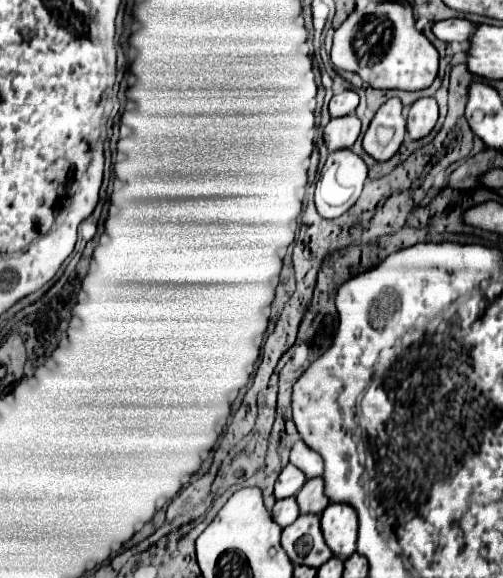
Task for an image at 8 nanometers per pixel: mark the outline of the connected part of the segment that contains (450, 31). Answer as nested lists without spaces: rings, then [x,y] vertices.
[[[445,19],[433,25],[435,37],[445,43],[467,43],[469,45],[475,29],[477,29],[477,23],[469,19]]]

